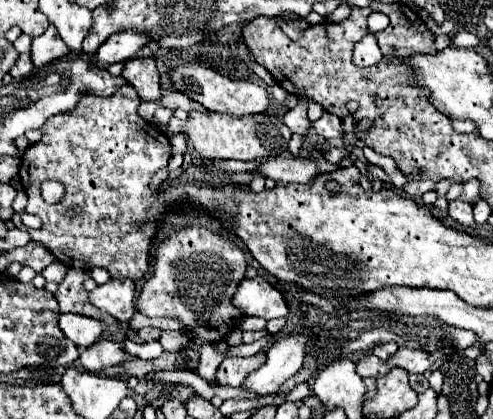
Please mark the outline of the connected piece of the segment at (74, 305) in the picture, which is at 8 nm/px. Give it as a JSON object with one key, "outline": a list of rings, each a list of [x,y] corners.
{"outline":[[[67,270],[65,280],[59,284],[57,290],[57,300],[61,306],[61,312],[73,312],[73,314],[81,314],[81,316],[89,316],[95,320],[101,320],[105,324],[117,324],[117,320],[113,320],[109,314],[101,312],[99,308],[95,308],[89,298],[87,298],[87,290],[83,288],[83,280],[87,280],[91,276],[89,270]]]}

